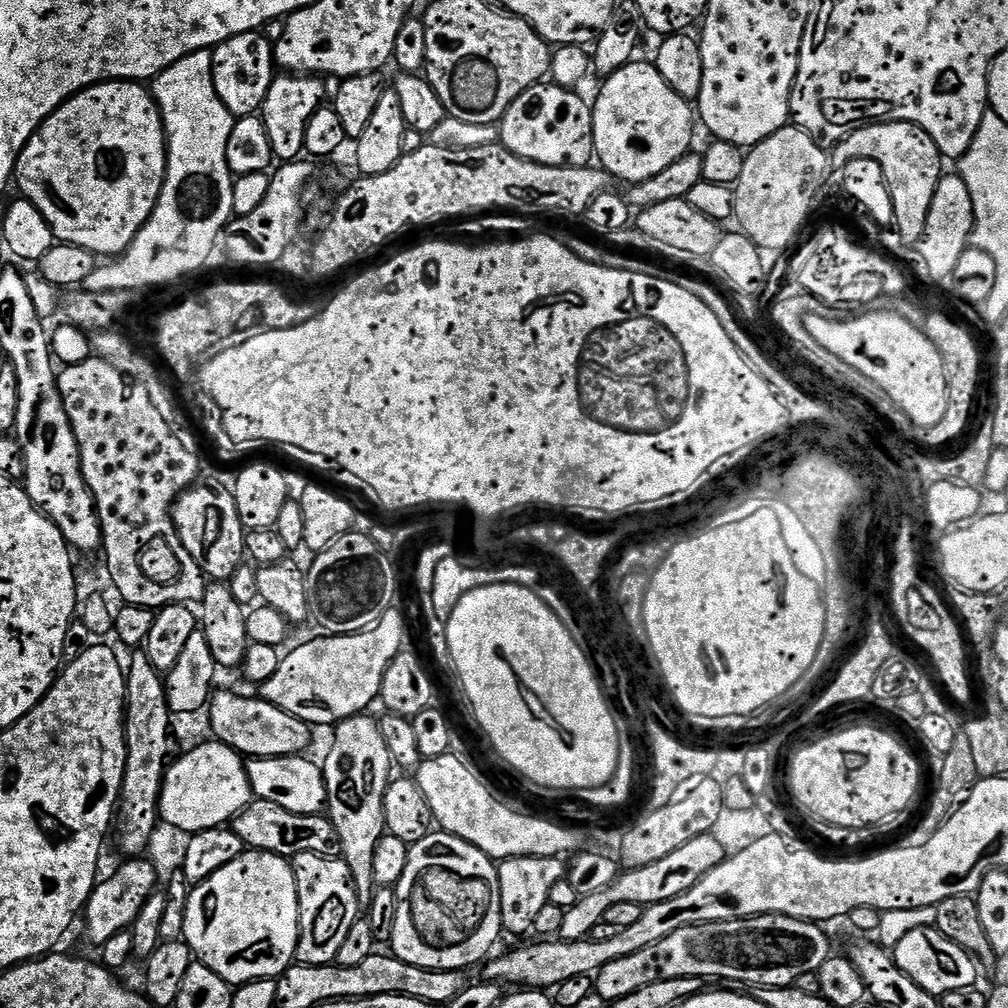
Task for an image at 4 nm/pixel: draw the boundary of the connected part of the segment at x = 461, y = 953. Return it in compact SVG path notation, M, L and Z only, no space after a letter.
M433 830L422 842L411 845L408 849L408 861L406 862L406 871L403 872L402 878L396 883L396 897L398 898L398 918L394 918L394 934L390 945L391 955L397 956L402 962L410 962L410 966L422 966L430 970L468 970L471 964L477 966L483 965L485 961L493 955L496 943L499 942L500 936L504 932L502 926L502 898L498 890L498 864L492 857L486 855L478 846L470 846L457 836L451 836L449 832L443 830Z

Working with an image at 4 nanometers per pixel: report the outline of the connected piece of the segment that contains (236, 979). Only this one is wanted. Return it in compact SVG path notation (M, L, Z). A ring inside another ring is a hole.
M246 850L230 866L222 866L218 874L210 874L188 893L183 941L192 949L199 963L218 974L229 986L249 984L255 980L276 980L291 968L296 958L300 937L298 890L292 865L285 857L269 852Z

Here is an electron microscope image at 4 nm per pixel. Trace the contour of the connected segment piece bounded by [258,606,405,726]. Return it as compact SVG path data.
M388 608L371 631L359 638L320 634L317 640L298 645L281 659L274 678L259 685L259 695L295 720L313 726L335 726L351 716L367 713L368 707L380 699L382 678L390 662L405 647L404 616L398 608Z

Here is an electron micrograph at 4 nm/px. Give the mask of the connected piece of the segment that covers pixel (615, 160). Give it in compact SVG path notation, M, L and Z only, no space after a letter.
M655 63L627 64L622 66L622 70L607 77L603 83L592 104L592 147L599 167L609 177L617 176L618 179L625 180L625 185L628 186L646 182L646 178L654 178L654 174L666 170L670 162L678 162L678 158L689 155L691 148L688 147L692 144L692 120L694 124L693 105L674 94L670 86L666 86L666 78L658 74Z

